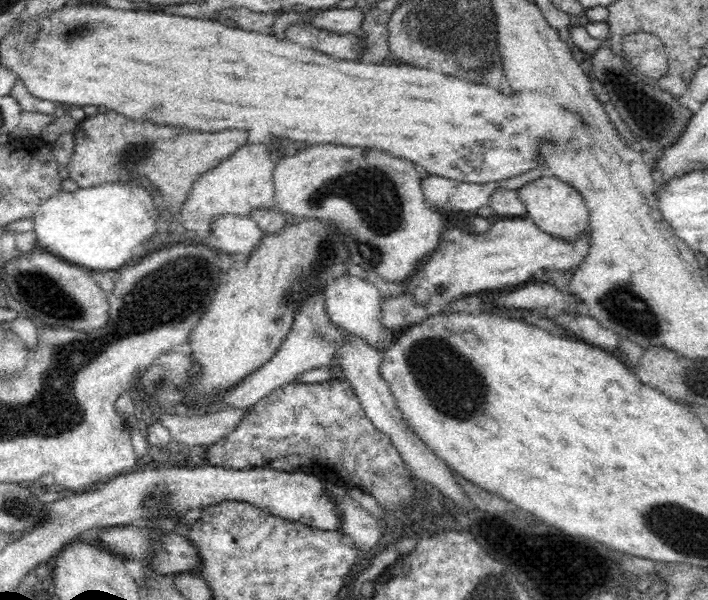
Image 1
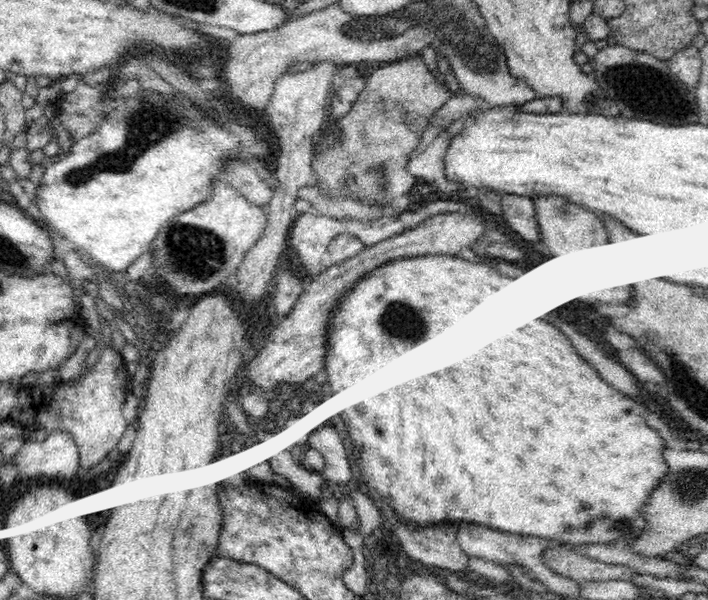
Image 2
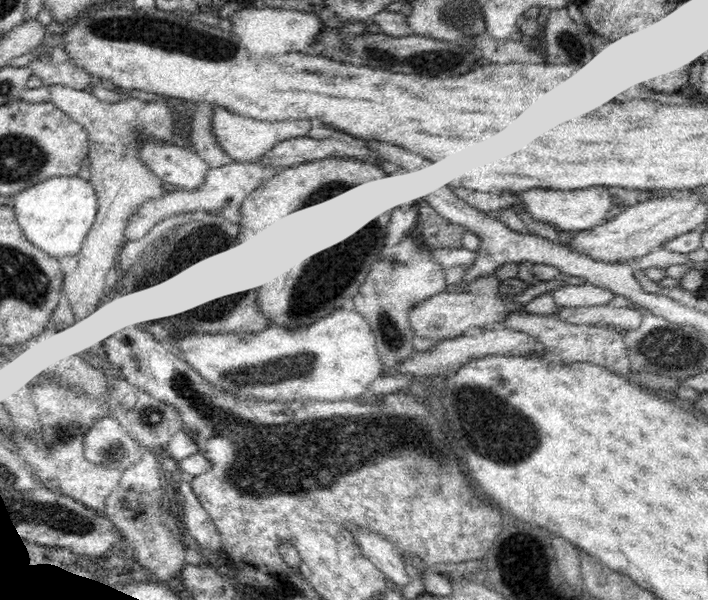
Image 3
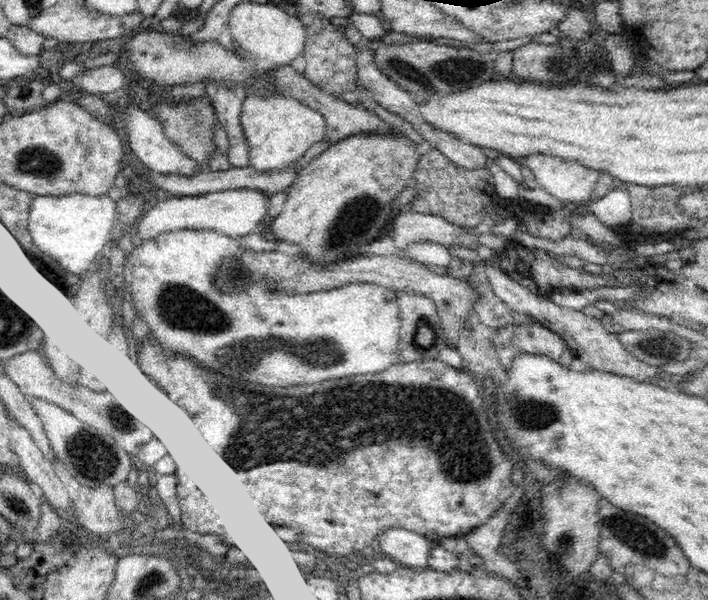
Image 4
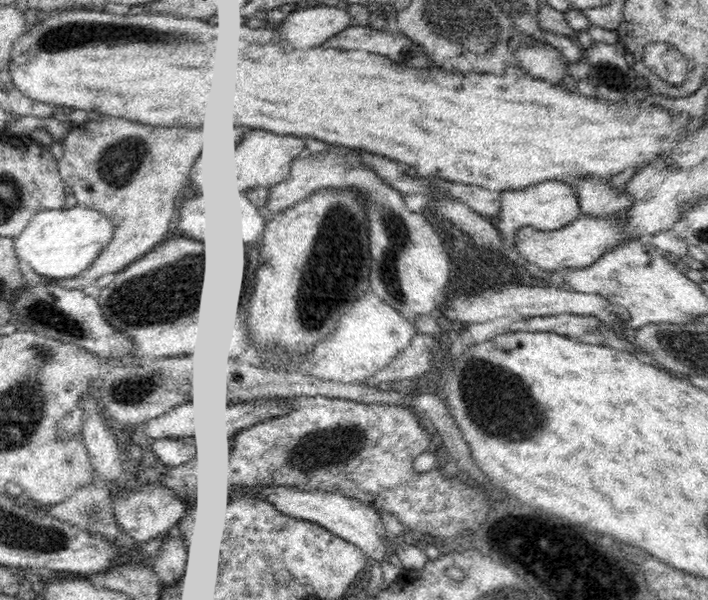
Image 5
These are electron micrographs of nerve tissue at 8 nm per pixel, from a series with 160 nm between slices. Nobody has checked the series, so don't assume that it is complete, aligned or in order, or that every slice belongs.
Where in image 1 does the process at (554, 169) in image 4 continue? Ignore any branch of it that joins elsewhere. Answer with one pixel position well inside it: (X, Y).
(557, 208)

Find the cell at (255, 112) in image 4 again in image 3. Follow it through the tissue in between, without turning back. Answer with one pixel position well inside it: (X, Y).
(245, 139)

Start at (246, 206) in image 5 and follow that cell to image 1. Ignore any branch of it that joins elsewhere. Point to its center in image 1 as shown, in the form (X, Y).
(235, 235)

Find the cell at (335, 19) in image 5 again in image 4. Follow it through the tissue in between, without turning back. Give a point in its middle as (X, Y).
(273, 32)

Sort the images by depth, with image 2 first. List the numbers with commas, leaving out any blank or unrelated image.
2, 1, 5, 3, 4

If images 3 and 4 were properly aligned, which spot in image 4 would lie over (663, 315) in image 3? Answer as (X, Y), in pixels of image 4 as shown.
(663, 316)

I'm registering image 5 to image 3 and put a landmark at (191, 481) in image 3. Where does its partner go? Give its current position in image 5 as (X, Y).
(164, 480)

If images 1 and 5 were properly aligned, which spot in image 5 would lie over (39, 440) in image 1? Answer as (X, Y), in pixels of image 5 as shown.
(6, 444)

